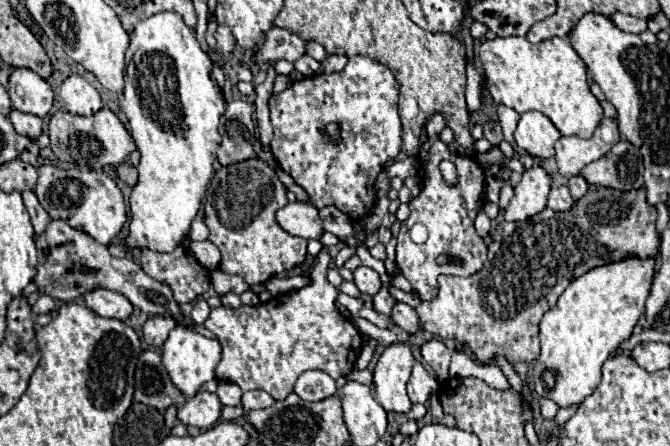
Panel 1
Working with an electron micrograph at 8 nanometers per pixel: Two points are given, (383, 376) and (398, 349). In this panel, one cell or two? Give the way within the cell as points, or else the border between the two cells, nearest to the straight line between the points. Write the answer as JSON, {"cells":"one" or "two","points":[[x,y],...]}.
{"cells":"one","points":[[383,371]]}

